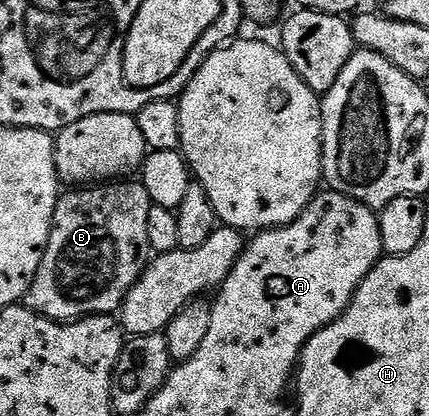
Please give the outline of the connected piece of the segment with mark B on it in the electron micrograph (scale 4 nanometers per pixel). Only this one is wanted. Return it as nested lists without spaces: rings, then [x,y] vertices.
[[[130,182],[82,186],[59,195],[46,253],[32,286],[26,291],[25,307],[59,322],[80,320],[84,316],[108,316],[121,309],[128,290],[132,290],[132,286],[142,277],[142,271],[152,256],[148,242],[148,210],[152,206],[148,190],[144,190],[141,182],[126,183]]]

